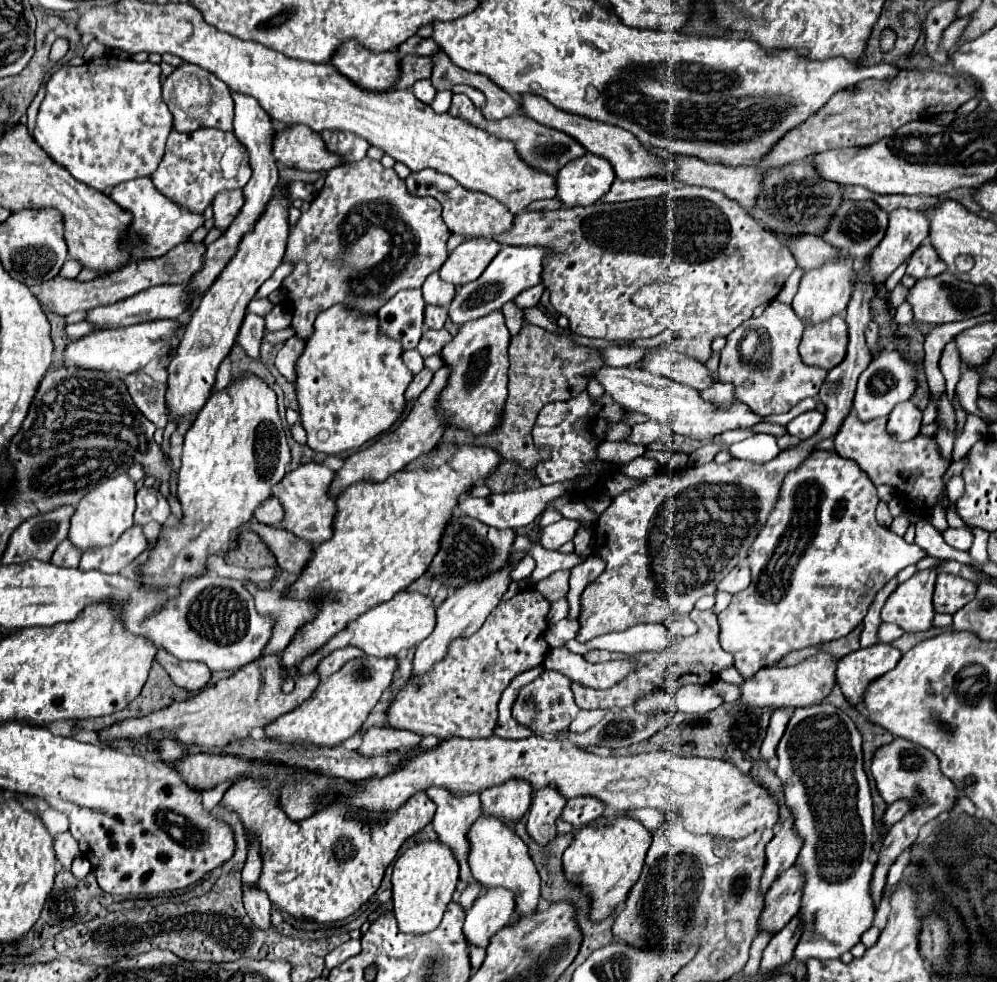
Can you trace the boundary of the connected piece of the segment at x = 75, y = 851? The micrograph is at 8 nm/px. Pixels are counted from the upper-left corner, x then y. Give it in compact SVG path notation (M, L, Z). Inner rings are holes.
M64 832L64 834L56 836L54 850L56 850L56 858L58 858L58 862L60 862L62 868L70 868L72 860L82 854L70 832Z

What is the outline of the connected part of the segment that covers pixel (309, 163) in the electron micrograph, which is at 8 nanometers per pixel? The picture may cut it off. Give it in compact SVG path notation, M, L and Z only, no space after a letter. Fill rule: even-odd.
M302 124L276 134L274 156L284 166L306 172L328 172L342 164L340 156L324 148L322 136Z

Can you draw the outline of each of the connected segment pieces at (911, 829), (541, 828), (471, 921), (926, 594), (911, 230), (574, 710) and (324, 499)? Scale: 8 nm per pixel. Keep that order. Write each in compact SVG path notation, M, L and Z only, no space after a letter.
M894 738L892 744L878 748L870 770L872 770L872 776L876 780L876 788L886 804L892 804L896 800L908 800L912 804L910 812L890 828L890 832L884 838L882 848L878 852L878 862L876 862L876 868L872 874L872 884L870 884L874 908L878 910L878 904L880 904L884 886L886 886L888 868L897 861L904 851L912 847L917 839L917 833L924 824L936 820L938 816L942 816L944 812L950 812L956 806L956 800L962 796L962 790L956 788L952 784L952 780L948 780L940 772L940 764L936 760L936 754L932 754L930 750L918 746L910 740L904 740L904 738Z
M540 788L540 792L534 792L532 808L528 812L528 834L538 844L546 844L558 834L554 822L562 814L564 804L566 800L556 788Z
M488 888L466 912L464 936L468 944L486 948L490 938L504 928L514 914L514 896L506 888Z
M920 570L890 594L882 608L882 620L894 622L906 632L920 632L932 626L932 592L936 570Z
M906 208L890 212L888 232L878 248L874 248L870 260L874 282L884 282L902 262L906 262L912 252L928 238L928 232L930 222L926 212L912 212Z
M544 670L534 682L526 684L524 688L520 688L514 706L512 706L512 716L528 726L530 730L534 730L538 736L546 736L546 738L556 738L558 732L568 730L570 722L576 718L576 714L580 712L580 708L574 702L572 690L570 690L570 680L560 674L560 672L552 672L552 670Z
M304 464L292 472L288 472L282 482L278 482L272 490L274 496L282 502L286 516L282 522L282 528L296 534L298 538L308 540L310 544L322 544L328 538L332 538L332 524L336 516L336 496L330 494L330 484L334 480L334 470L330 470L326 464Z

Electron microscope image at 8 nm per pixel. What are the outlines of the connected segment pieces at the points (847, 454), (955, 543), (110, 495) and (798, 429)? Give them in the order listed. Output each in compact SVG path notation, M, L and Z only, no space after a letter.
M850 410L838 434L834 436L834 450L844 458L854 460L868 474L874 486L882 486L882 484L892 486L898 498L902 498L906 504L912 504L910 508L914 512L926 516L938 502L942 502L944 510L948 510L950 500L948 500L942 476L948 470L950 462L942 458L936 438L918 434L916 438L902 444L902 442L892 440L892 436L886 432L886 422L888 422L886 416L870 420L870 422L862 422Z
M948 528L942 536L944 536L946 544L950 544L956 550L970 550L972 540L974 540L974 534L970 528L958 528L958 530Z
M126 472L112 478L112 480L102 482L100 486L96 486L92 492L88 492L80 500L80 504L78 504L78 508L72 516L68 538L80 550L114 544L134 524L134 520L132 520L132 514L134 514L134 508L136 508L134 496L136 496L136 482Z
M810 410L810 412L804 412L804 414L796 416L796 418L786 426L786 430L788 430L788 434L794 436L796 440L806 440L808 436L814 436L814 434L820 430L822 422L824 422L824 414L818 412L818 410Z

